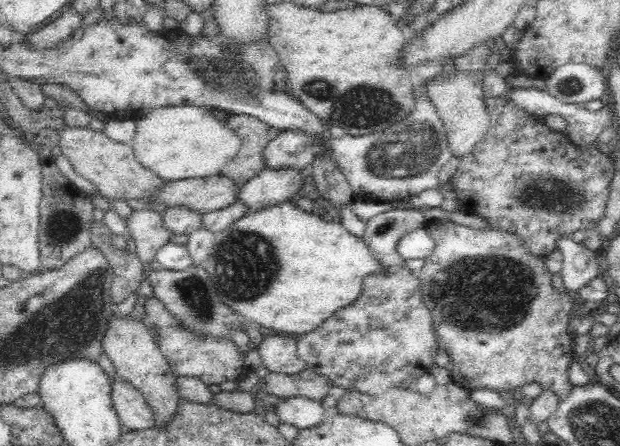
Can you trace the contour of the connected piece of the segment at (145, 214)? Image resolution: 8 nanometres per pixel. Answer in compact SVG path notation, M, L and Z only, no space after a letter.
M142 209L132 210L125 217L131 238L135 242L135 255L142 261L145 272L151 272L149 261L153 260L159 248L168 242L171 233L163 228L161 213L156 210Z

